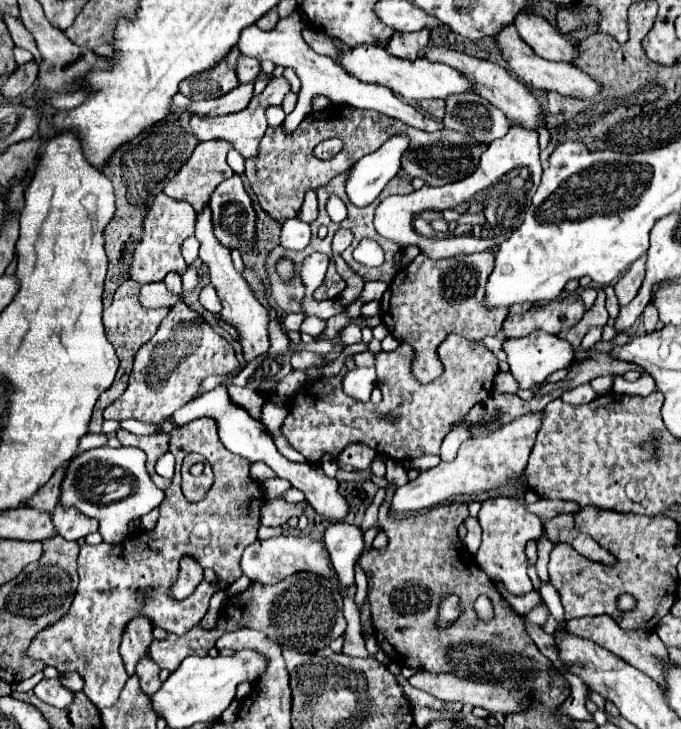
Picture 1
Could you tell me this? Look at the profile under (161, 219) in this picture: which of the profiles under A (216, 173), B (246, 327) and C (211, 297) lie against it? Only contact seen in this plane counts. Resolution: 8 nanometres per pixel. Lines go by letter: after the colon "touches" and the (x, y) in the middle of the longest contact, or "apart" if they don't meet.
A: touches (182, 201)
B: touches (194, 223)
C: apart

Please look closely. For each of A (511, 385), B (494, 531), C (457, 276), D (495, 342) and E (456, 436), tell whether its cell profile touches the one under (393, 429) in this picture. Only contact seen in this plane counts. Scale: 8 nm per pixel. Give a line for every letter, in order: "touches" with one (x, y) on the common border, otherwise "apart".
A: touches (493, 380)
B: apart
C: touches (436, 355)
D: touches (489, 349)
E: touches (446, 435)

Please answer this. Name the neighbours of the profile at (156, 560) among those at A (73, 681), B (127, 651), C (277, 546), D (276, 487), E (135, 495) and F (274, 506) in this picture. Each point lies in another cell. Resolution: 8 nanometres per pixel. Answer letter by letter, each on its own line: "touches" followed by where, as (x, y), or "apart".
A: touches (79, 674)
B: touches (121, 639)
C: touches (242, 554)
D: touches (263, 491)
E: touches (115, 543)
F: touches (260, 512)

